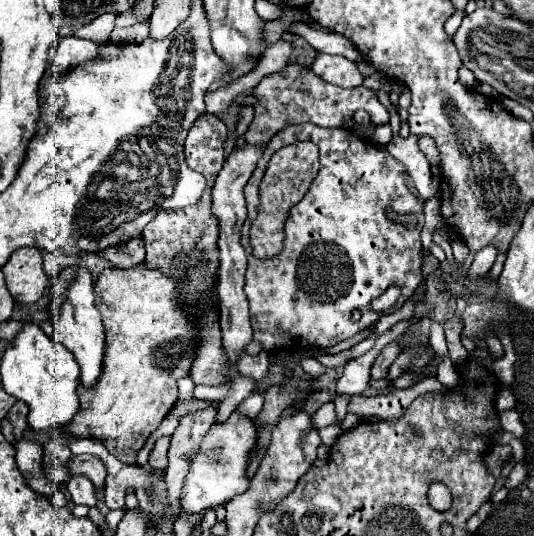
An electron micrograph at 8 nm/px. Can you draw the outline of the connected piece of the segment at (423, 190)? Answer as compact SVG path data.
M410 134L408 138L402 138L402 136L392 136L392 140L386 144L386 150L396 158L400 160L404 166L406 166L406 172L410 174L412 182L414 182L414 188L418 192L418 198L422 200L428 200L432 198L436 192L434 188L430 186L430 164L426 162L424 154L420 152L418 144L416 144L416 136Z

